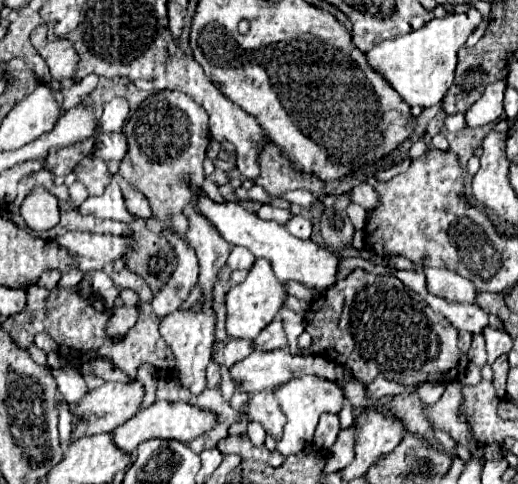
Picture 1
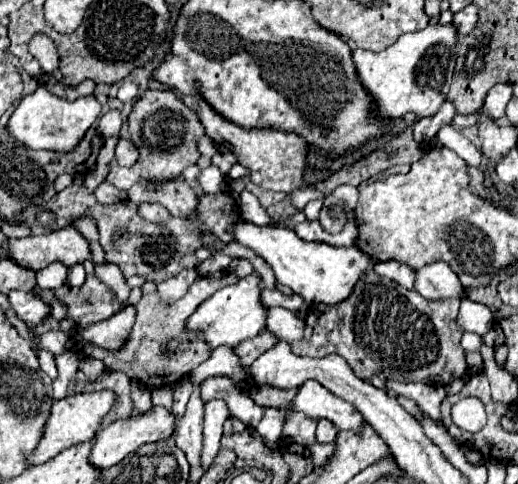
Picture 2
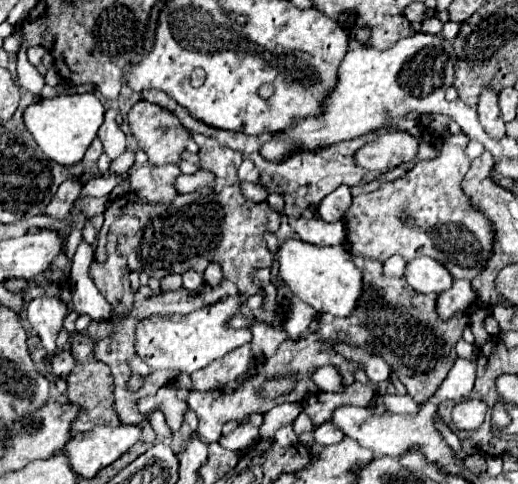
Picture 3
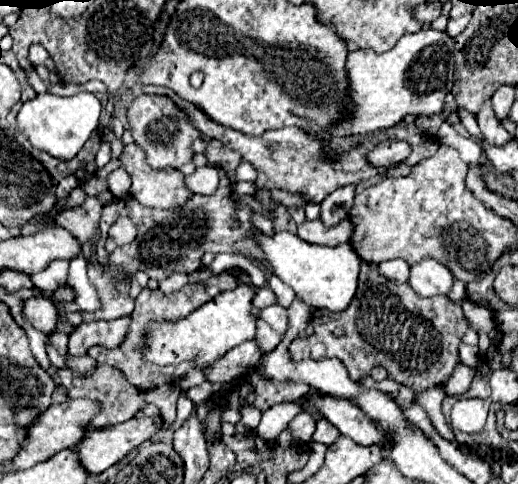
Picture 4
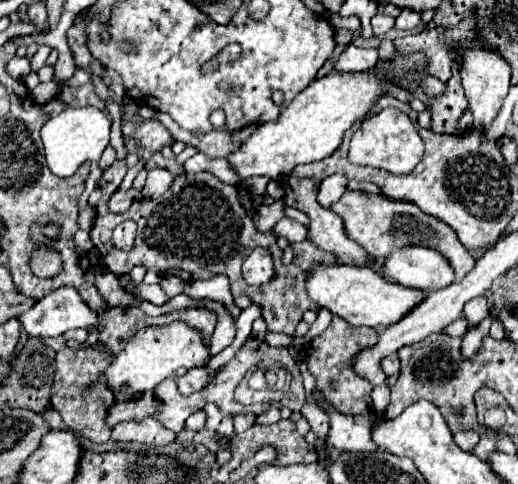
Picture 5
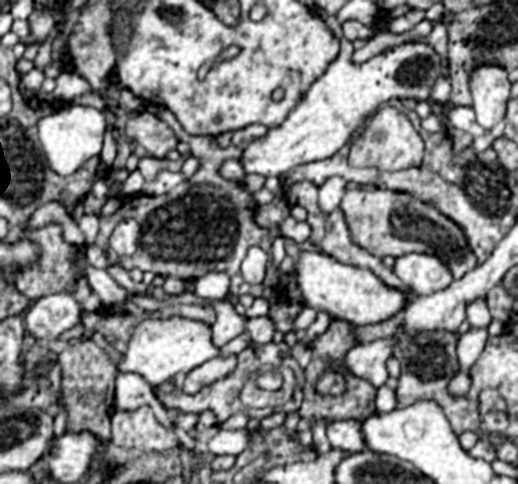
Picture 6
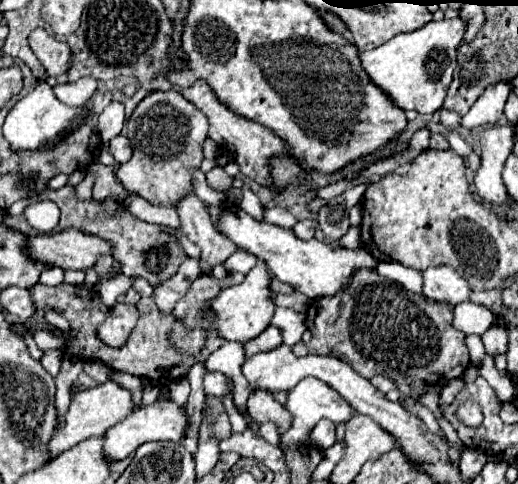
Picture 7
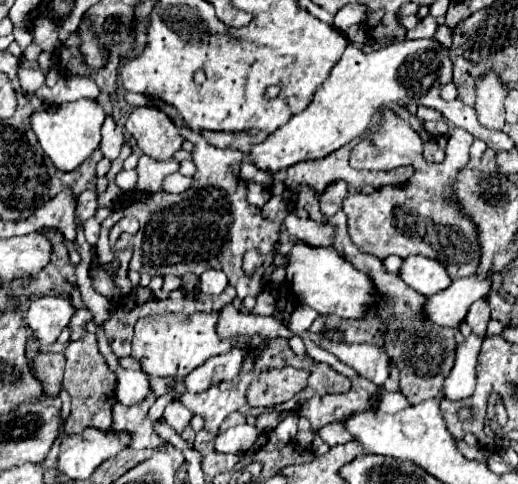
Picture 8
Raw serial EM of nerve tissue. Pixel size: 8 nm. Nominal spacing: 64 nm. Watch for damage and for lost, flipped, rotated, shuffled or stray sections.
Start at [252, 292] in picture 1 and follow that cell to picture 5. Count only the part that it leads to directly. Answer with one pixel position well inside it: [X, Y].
[154, 354]

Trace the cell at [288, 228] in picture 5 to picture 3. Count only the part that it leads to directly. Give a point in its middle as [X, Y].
[315, 232]

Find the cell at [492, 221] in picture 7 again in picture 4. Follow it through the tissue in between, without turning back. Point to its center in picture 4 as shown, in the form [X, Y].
[431, 214]

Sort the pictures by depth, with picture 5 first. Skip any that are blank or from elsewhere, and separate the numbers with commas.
5, 6, 8, 3, 4, 2, 7, 1

